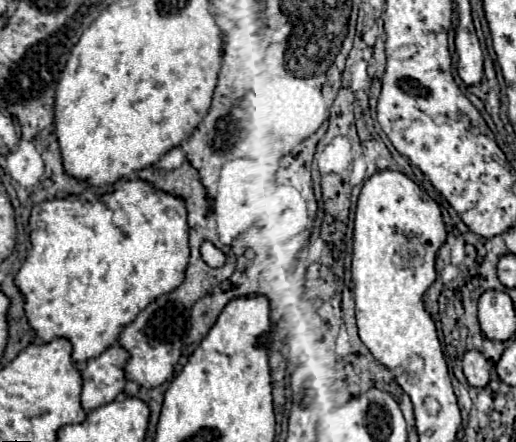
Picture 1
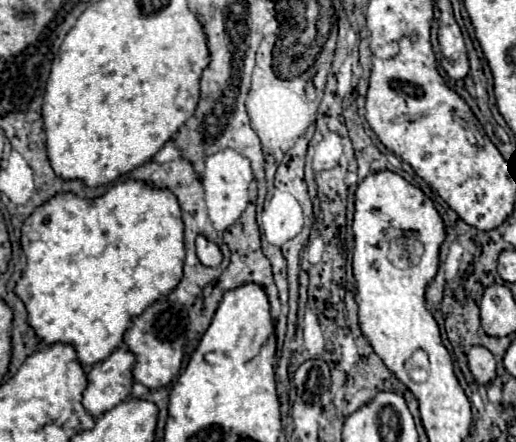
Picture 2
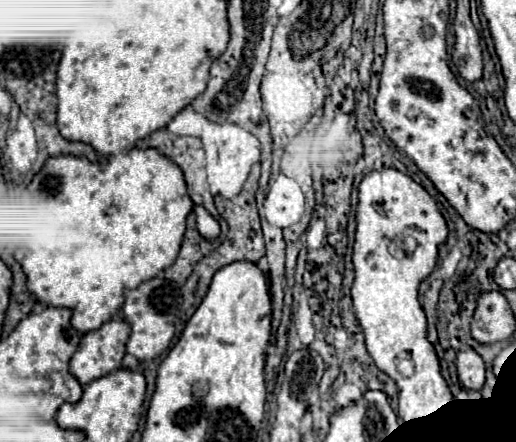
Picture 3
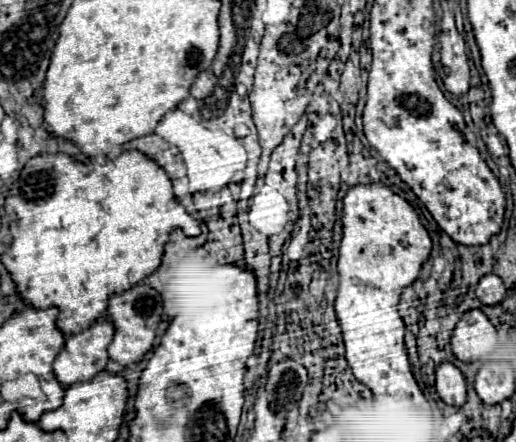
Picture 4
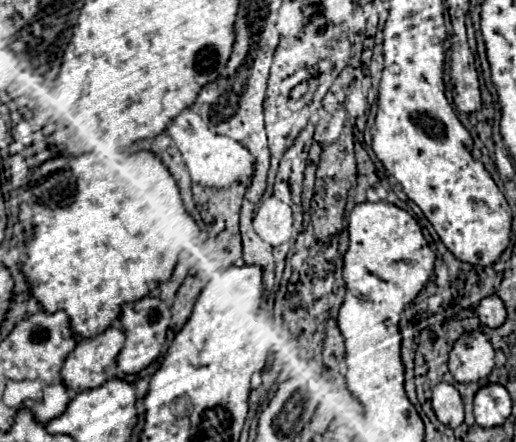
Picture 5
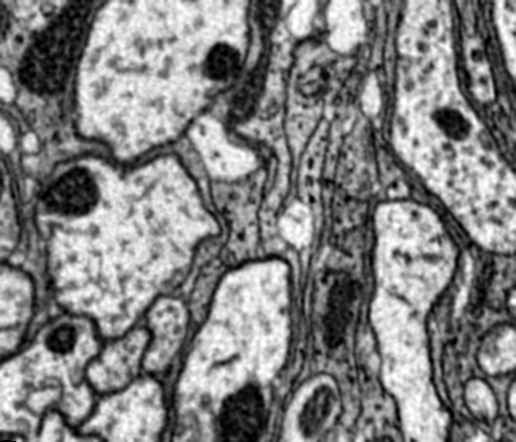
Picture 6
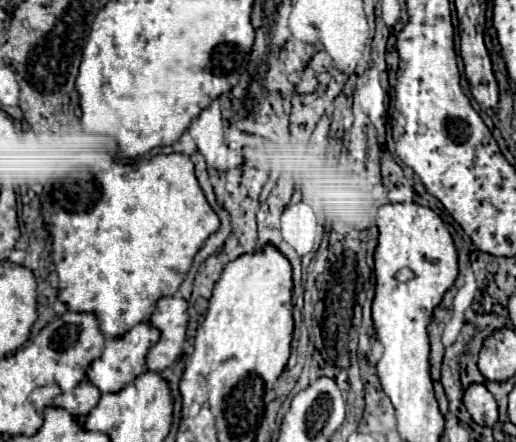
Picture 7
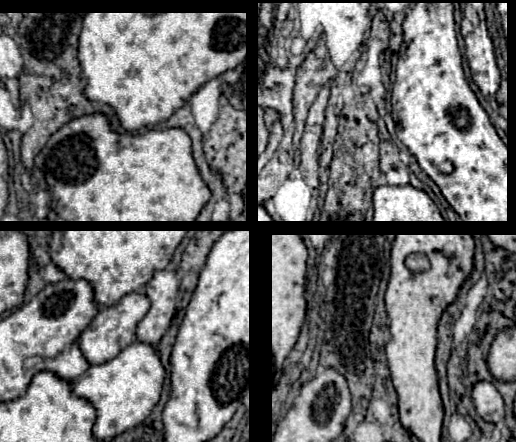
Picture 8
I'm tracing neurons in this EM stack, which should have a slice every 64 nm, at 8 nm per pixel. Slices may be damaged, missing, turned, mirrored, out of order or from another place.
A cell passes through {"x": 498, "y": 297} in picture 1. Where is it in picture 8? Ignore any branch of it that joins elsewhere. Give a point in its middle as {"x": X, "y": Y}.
{"x": 511, "y": 354}

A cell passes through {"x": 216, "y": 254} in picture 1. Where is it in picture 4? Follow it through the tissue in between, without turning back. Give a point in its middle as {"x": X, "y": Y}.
{"x": 80, "y": 232}

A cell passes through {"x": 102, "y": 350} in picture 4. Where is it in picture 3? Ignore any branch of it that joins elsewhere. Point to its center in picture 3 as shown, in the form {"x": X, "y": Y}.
{"x": 102, "y": 352}

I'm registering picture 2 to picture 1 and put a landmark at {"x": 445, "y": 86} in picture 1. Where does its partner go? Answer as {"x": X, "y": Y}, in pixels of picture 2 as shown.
{"x": 431, "y": 80}

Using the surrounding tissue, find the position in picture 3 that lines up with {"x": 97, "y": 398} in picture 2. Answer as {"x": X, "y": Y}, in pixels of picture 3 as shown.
{"x": 84, "y": 368}

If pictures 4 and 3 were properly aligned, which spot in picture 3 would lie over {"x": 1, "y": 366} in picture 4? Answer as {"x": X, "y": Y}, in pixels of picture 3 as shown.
{"x": 22, "y": 362}

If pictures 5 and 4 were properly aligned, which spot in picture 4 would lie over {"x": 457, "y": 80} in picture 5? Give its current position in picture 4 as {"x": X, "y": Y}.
{"x": 448, "y": 65}

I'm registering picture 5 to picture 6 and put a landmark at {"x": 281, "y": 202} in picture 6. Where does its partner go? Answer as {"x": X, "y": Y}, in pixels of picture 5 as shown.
{"x": 261, "y": 201}

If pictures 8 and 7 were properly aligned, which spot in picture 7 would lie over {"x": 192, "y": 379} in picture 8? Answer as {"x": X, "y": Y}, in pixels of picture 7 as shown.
{"x": 208, "y": 403}

